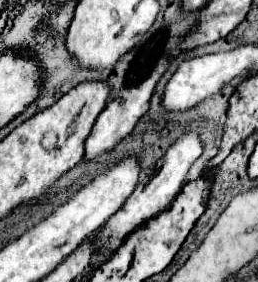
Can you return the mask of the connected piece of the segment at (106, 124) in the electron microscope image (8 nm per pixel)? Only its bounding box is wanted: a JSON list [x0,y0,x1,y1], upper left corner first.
[84,60,168,162]

